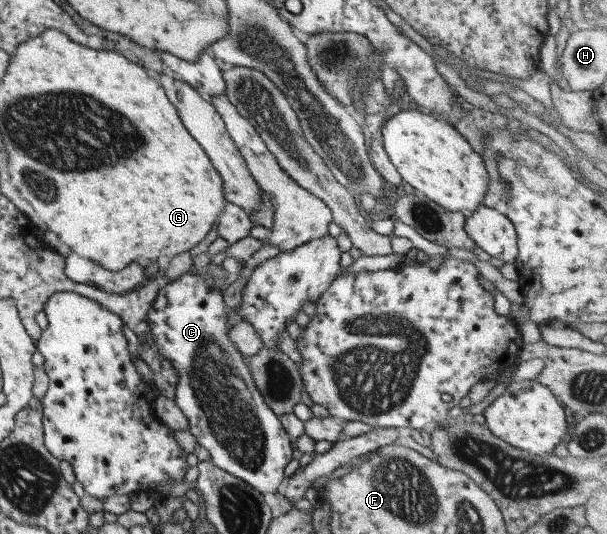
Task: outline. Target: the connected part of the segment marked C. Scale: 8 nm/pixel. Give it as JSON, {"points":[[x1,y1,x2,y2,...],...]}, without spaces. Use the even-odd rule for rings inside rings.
{"points":[[186,273,182,274,180,278,176,278,176,280,164,282,164,286,157,291,154,301,148,308,147,324,152,341,146,343,154,346,154,348,161,353,161,357,163,359,170,360,173,366,172,371,178,372,178,382,174,386,176,388,173,399,174,403,176,403,176,405,180,408,180,411,184,414,184,417,188,420,187,430,196,438,200,447,204,447,204,449,208,451,210,462,216,467,219,467,222,471,237,477,237,479,242,480,244,483,247,483,250,487,253,487,261,494,274,494,277,492,277,488,282,487,282,484,286,479,284,477,284,466,293,459,292,441,289,435,284,431,284,429,282,429,279,416,272,413,272,410,264,403,260,392,255,388,254,382,252,381,251,375,249,374,249,370,247,369,241,353,234,348,234,344,232,344,232,341,228,339,227,333,232,327,230,324,226,323,226,313,228,309,222,302,222,292,215,290,215,288,216,285,213,290,208,291,206,286,204,286,203,276,198,276,196,274]]}

